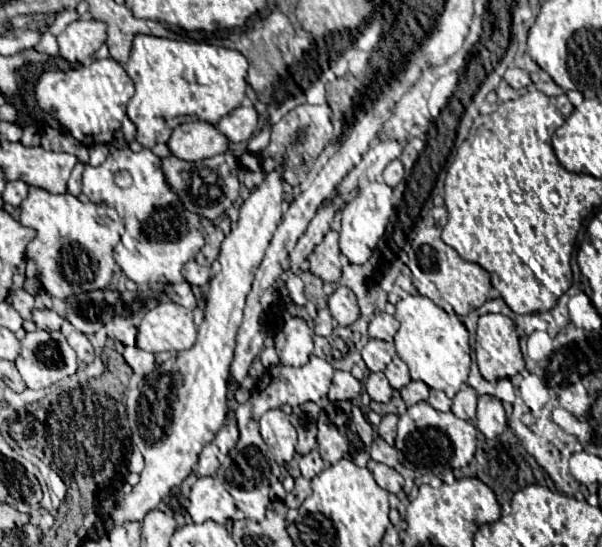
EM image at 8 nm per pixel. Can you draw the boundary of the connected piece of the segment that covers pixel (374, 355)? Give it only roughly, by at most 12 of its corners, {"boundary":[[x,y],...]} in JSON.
{"boundary":[[369,339],[361,355],[371,373],[397,357],[393,343]]}

